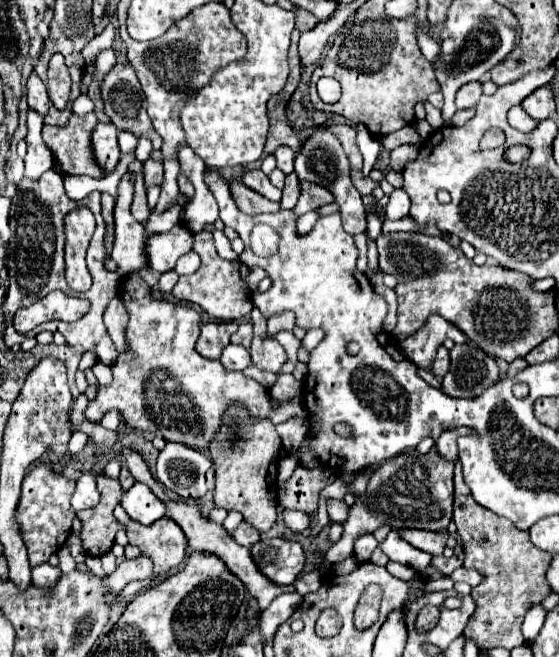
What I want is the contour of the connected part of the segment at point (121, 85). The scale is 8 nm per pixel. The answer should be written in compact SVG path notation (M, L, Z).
M114 66L104 76L102 100L106 114L120 130L128 130L136 136L146 136L152 140L154 148L160 150L162 140L154 132L152 120L146 114L146 96L132 66Z

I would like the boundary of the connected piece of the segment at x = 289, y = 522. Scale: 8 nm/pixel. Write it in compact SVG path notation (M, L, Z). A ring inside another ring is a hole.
M284 510L284 524L292 530L292 532L302 532L310 526L310 516L306 516L306 512L298 512L298 510Z

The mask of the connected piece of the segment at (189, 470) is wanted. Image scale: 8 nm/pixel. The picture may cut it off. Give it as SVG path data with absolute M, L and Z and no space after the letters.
M168 442L156 462L156 478L186 500L200 500L206 492L206 470L212 460L202 450Z

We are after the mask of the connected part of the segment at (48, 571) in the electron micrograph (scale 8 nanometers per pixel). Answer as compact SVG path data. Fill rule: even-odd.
M46 562L46 564L40 564L40 566L32 568L32 582L38 588L48 588L50 590L56 584L56 580L60 578L60 574L62 572L58 568L54 568Z

